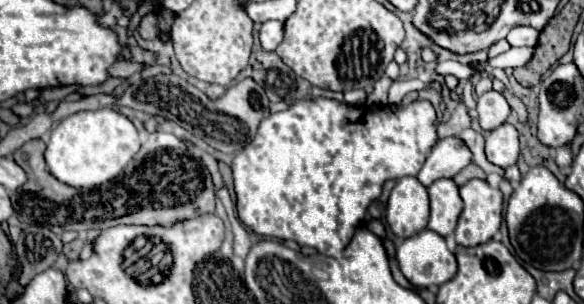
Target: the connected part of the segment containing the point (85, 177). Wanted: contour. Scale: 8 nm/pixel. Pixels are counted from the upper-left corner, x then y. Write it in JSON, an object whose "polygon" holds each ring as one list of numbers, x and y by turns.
{"polygon":[[103,107,97,111,79,111,65,117,51,131,45,149,45,161,55,179,71,187,97,187,124,173,124,167,139,151,139,133,135,125,119,111]]}

